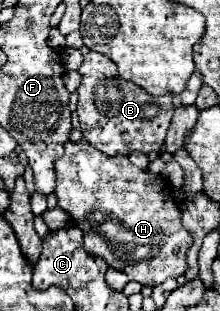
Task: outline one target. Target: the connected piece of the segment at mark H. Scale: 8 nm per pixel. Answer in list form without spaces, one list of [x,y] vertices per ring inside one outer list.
[[[86,140],[64,144],[64,158],[56,160],[56,196],[58,206],[68,210],[74,224],[84,232],[84,246],[94,256],[102,256],[110,268],[126,272],[130,280],[142,286],[160,286],[166,278],[176,278],[188,270],[186,252],[192,246],[190,232],[180,222],[180,210],[170,198],[162,176],[136,168],[128,156],[106,156]]]

